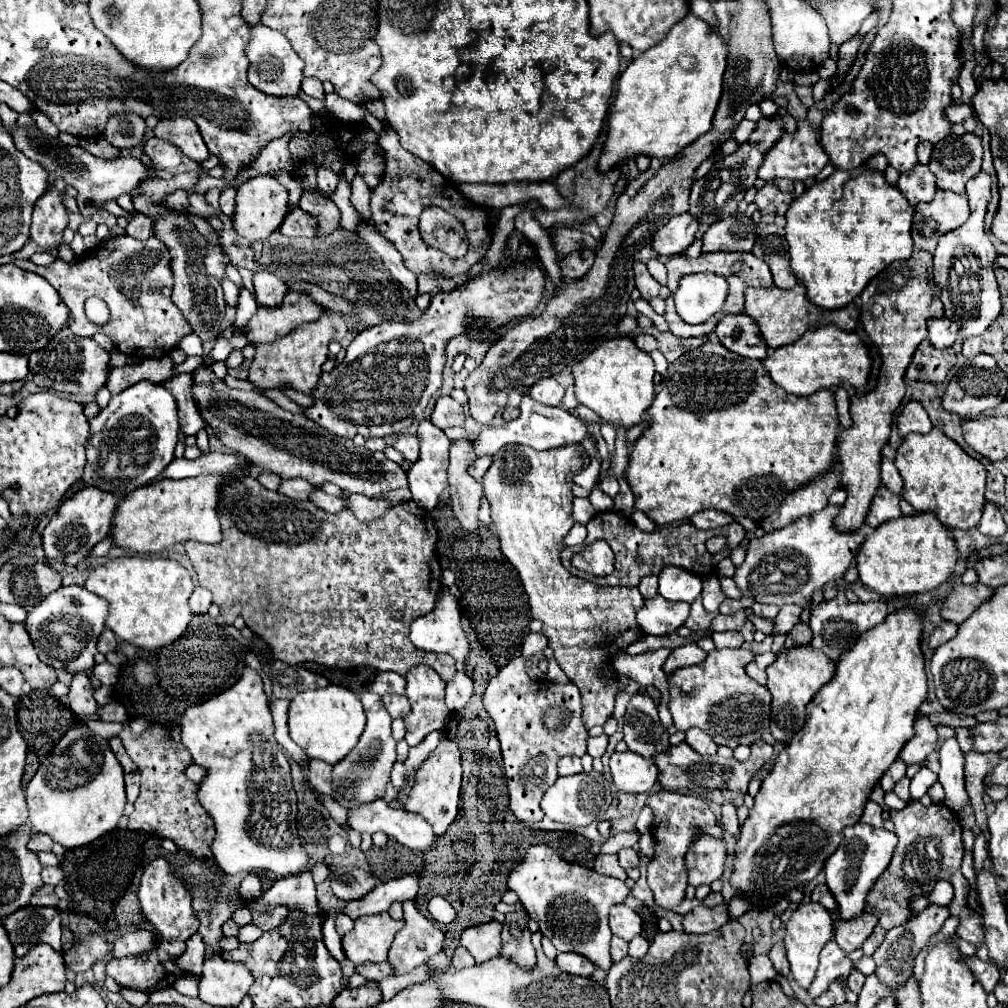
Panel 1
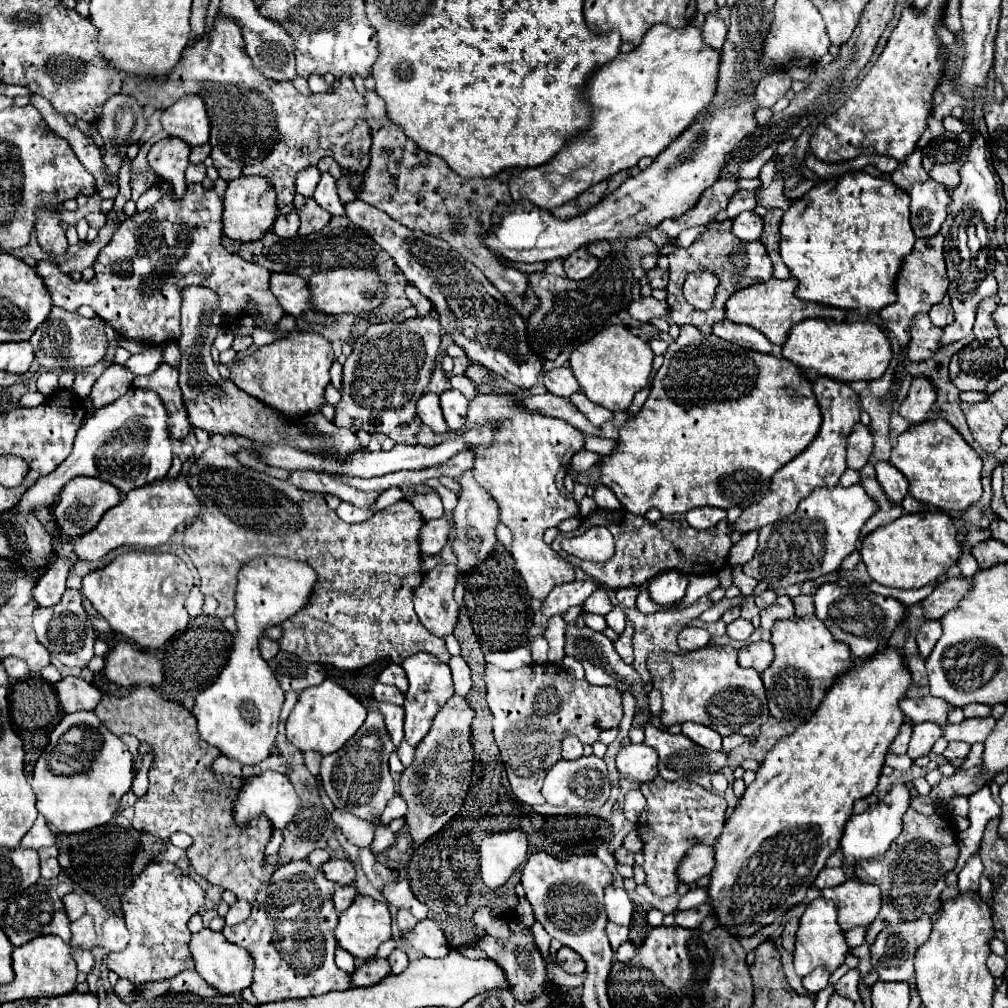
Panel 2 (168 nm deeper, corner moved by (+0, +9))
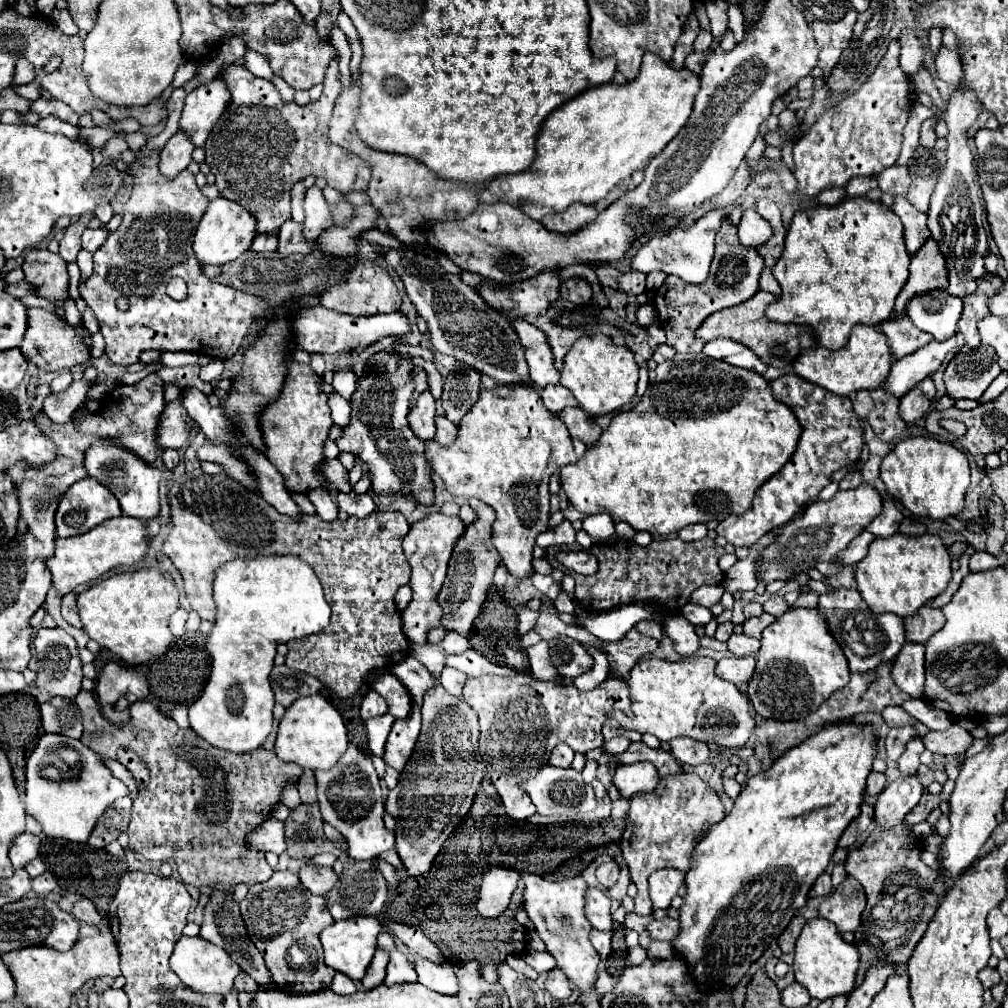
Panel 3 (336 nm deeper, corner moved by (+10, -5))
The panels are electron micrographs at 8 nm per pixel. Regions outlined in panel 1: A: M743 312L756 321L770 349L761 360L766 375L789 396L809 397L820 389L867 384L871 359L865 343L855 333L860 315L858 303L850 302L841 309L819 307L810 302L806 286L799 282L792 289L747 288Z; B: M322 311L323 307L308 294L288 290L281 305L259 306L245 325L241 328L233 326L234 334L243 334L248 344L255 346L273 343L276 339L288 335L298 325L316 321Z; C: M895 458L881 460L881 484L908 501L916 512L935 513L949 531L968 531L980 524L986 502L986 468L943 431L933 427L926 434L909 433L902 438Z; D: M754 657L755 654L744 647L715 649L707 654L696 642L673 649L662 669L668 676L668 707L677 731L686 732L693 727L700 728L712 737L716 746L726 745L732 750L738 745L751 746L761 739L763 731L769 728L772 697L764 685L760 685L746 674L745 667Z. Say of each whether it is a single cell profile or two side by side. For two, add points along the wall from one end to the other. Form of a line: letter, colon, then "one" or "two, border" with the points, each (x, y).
A: two, border (854, 332), (844, 330), (834, 324), (818, 325), (809, 328), (797, 340), (770, 349)
B: one
C: two, border (894, 461), (902, 480), (899, 493)
D: two, border (707, 654), (700, 662), (677, 668), (668, 676)

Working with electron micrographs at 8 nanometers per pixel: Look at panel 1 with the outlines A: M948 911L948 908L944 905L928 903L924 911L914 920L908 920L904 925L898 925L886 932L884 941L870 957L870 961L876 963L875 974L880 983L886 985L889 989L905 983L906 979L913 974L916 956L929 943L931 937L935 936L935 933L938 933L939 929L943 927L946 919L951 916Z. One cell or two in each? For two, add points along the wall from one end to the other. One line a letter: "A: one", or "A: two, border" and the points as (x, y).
A: one

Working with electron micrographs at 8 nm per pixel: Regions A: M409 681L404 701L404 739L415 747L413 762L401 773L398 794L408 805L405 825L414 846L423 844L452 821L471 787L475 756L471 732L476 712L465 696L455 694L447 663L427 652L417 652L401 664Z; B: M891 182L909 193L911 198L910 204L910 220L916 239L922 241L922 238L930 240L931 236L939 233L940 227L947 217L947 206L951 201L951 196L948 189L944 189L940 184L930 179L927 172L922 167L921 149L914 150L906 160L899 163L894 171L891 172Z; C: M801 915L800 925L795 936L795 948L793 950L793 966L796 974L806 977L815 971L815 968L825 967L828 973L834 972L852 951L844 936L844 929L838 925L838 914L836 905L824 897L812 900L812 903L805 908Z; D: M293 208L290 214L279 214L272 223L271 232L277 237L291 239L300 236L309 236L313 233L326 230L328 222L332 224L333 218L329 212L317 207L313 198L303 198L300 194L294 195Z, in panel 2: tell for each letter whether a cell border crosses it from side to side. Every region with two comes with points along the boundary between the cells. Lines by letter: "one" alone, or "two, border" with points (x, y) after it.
A: two, border (455, 695), (452, 695), (437, 710), (427, 732), (414, 746)
B: two, border (929, 179), (916, 181), (908, 190), (909, 192)
C: one
D: two, border (295, 209), (299, 217), (298, 234)

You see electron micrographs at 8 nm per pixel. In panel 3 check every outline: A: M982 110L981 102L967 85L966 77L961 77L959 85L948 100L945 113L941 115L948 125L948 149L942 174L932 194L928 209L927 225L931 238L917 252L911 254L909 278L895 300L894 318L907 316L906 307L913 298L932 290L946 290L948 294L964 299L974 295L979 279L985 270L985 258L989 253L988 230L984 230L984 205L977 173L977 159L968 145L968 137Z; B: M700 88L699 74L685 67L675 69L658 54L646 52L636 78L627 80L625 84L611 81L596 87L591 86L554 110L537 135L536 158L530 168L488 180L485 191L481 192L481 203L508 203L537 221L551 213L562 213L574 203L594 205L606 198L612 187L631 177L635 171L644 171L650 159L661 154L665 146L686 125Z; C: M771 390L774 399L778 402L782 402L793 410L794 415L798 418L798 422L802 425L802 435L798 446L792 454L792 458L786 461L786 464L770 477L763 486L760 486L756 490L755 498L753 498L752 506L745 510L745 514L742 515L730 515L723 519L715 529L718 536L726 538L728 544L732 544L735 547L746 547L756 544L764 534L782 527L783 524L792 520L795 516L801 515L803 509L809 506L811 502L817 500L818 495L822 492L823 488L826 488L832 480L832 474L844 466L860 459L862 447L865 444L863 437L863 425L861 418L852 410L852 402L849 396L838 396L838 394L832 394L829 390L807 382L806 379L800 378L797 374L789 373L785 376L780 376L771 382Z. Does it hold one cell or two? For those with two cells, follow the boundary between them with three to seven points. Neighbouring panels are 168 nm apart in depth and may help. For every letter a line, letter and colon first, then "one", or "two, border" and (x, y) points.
A: two, border (931, 238), (937, 243), (944, 259), (947, 278), (945, 289)
B: one
C: one

